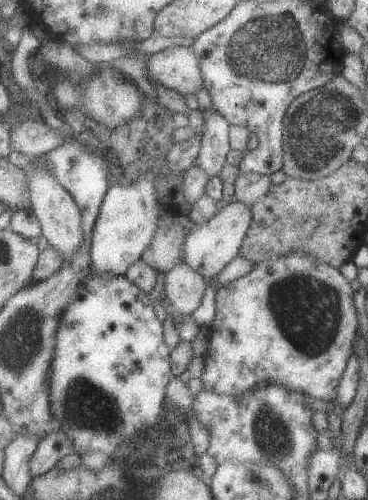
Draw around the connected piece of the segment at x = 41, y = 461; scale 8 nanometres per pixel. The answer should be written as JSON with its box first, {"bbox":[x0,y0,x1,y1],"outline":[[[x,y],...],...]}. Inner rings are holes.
{"bbox":[32,428,78,477],"outline":[[[61,428],[41,443],[40,449],[32,459],[32,473],[35,477],[42,477],[49,470],[55,468],[67,455],[78,453],[72,437]]]}

